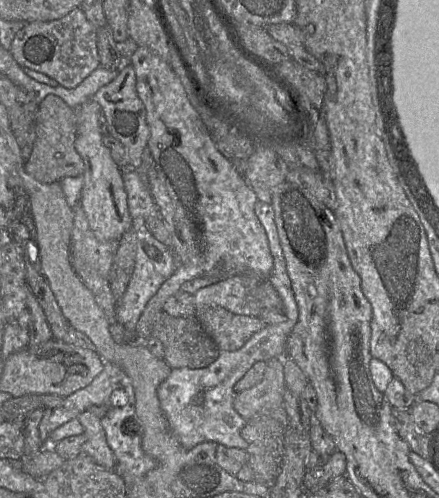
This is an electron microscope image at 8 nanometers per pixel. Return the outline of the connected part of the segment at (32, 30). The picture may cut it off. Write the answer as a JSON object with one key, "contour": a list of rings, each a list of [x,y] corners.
{"contour":[[[81,7],[57,20],[27,23],[15,35],[10,52],[21,67],[44,73],[68,89],[77,87],[100,66],[97,28],[87,19]]]}

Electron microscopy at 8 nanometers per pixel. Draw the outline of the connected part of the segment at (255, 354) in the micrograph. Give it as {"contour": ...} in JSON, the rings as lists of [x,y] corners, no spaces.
{"contour":[[[257,201],[255,215],[266,232],[270,253],[273,257],[273,269],[265,280],[269,281],[278,292],[287,321],[276,325],[266,325],[237,351],[220,350],[218,358],[208,367],[171,369],[168,377],[158,386],[157,397],[171,432],[187,449],[209,441],[242,450],[248,448],[248,443],[241,436],[241,430],[247,420],[240,416],[233,407],[236,396],[233,387],[256,362],[266,362],[272,358],[286,359],[286,340],[298,321],[299,310],[287,273],[272,205]]]}

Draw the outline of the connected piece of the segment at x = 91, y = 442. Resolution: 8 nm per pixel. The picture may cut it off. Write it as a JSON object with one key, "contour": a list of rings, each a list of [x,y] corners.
{"contour":[[[88,409],[77,417],[84,428],[85,443],[81,452],[107,470],[115,470],[116,457],[106,441],[101,419]]]}

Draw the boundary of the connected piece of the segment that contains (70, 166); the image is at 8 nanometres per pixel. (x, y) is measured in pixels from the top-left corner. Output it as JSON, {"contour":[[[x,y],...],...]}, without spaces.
{"contour":[[[49,94],[39,103],[36,115],[36,139],[32,153],[25,162],[28,174],[42,183],[60,181],[66,177],[83,175],[84,161],[75,147],[77,112],[57,95]]]}

